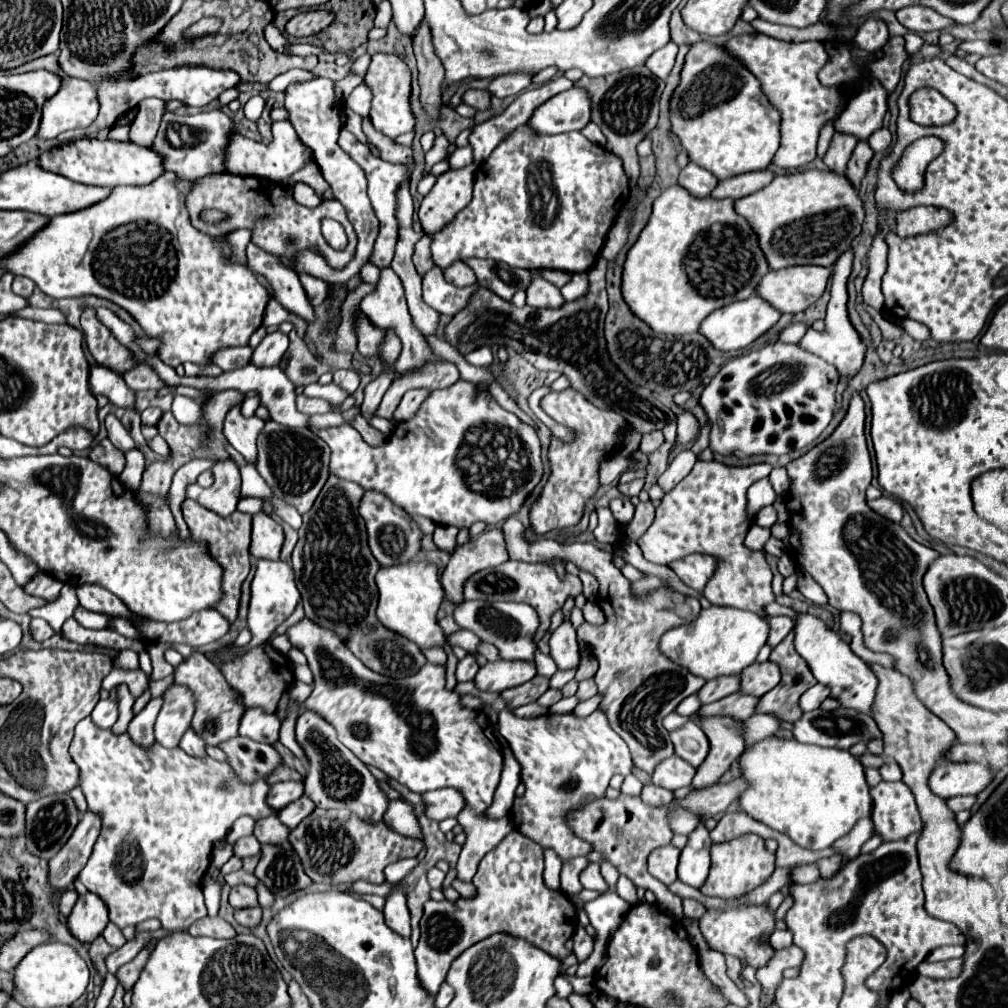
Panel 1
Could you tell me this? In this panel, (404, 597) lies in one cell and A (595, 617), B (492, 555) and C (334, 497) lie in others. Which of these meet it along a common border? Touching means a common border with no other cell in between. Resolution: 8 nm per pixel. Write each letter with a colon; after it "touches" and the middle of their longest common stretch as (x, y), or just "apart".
A: apart
B: touches (441, 586)
C: touches (383, 624)

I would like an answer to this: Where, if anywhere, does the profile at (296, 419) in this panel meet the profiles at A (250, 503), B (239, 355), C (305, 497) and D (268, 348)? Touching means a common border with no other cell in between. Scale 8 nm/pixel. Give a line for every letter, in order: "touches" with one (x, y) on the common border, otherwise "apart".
A: apart
B: touches (236, 369)
C: touches (289, 427)
D: touches (263, 366)

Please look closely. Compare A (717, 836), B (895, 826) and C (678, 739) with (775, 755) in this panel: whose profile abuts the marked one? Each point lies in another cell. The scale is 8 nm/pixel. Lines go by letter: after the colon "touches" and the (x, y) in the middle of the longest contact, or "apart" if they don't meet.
A: touches (750, 816)
B: touches (872, 802)
C: apart

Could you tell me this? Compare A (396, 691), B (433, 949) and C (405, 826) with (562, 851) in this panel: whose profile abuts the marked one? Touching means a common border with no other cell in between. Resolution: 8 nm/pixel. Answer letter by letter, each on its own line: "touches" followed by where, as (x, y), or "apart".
A: touches (511, 821)
B: touches (529, 838)
C: apart

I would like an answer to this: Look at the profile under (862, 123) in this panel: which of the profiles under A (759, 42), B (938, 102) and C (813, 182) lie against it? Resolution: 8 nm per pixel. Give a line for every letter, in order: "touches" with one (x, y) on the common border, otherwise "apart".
A: touches (846, 104)
B: apart
C: apart

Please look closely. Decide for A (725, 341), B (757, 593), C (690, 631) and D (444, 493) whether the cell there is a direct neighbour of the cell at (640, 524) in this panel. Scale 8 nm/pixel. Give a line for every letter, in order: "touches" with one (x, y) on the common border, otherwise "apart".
A: apart
B: touches (649, 525)
C: apart
D: apart

